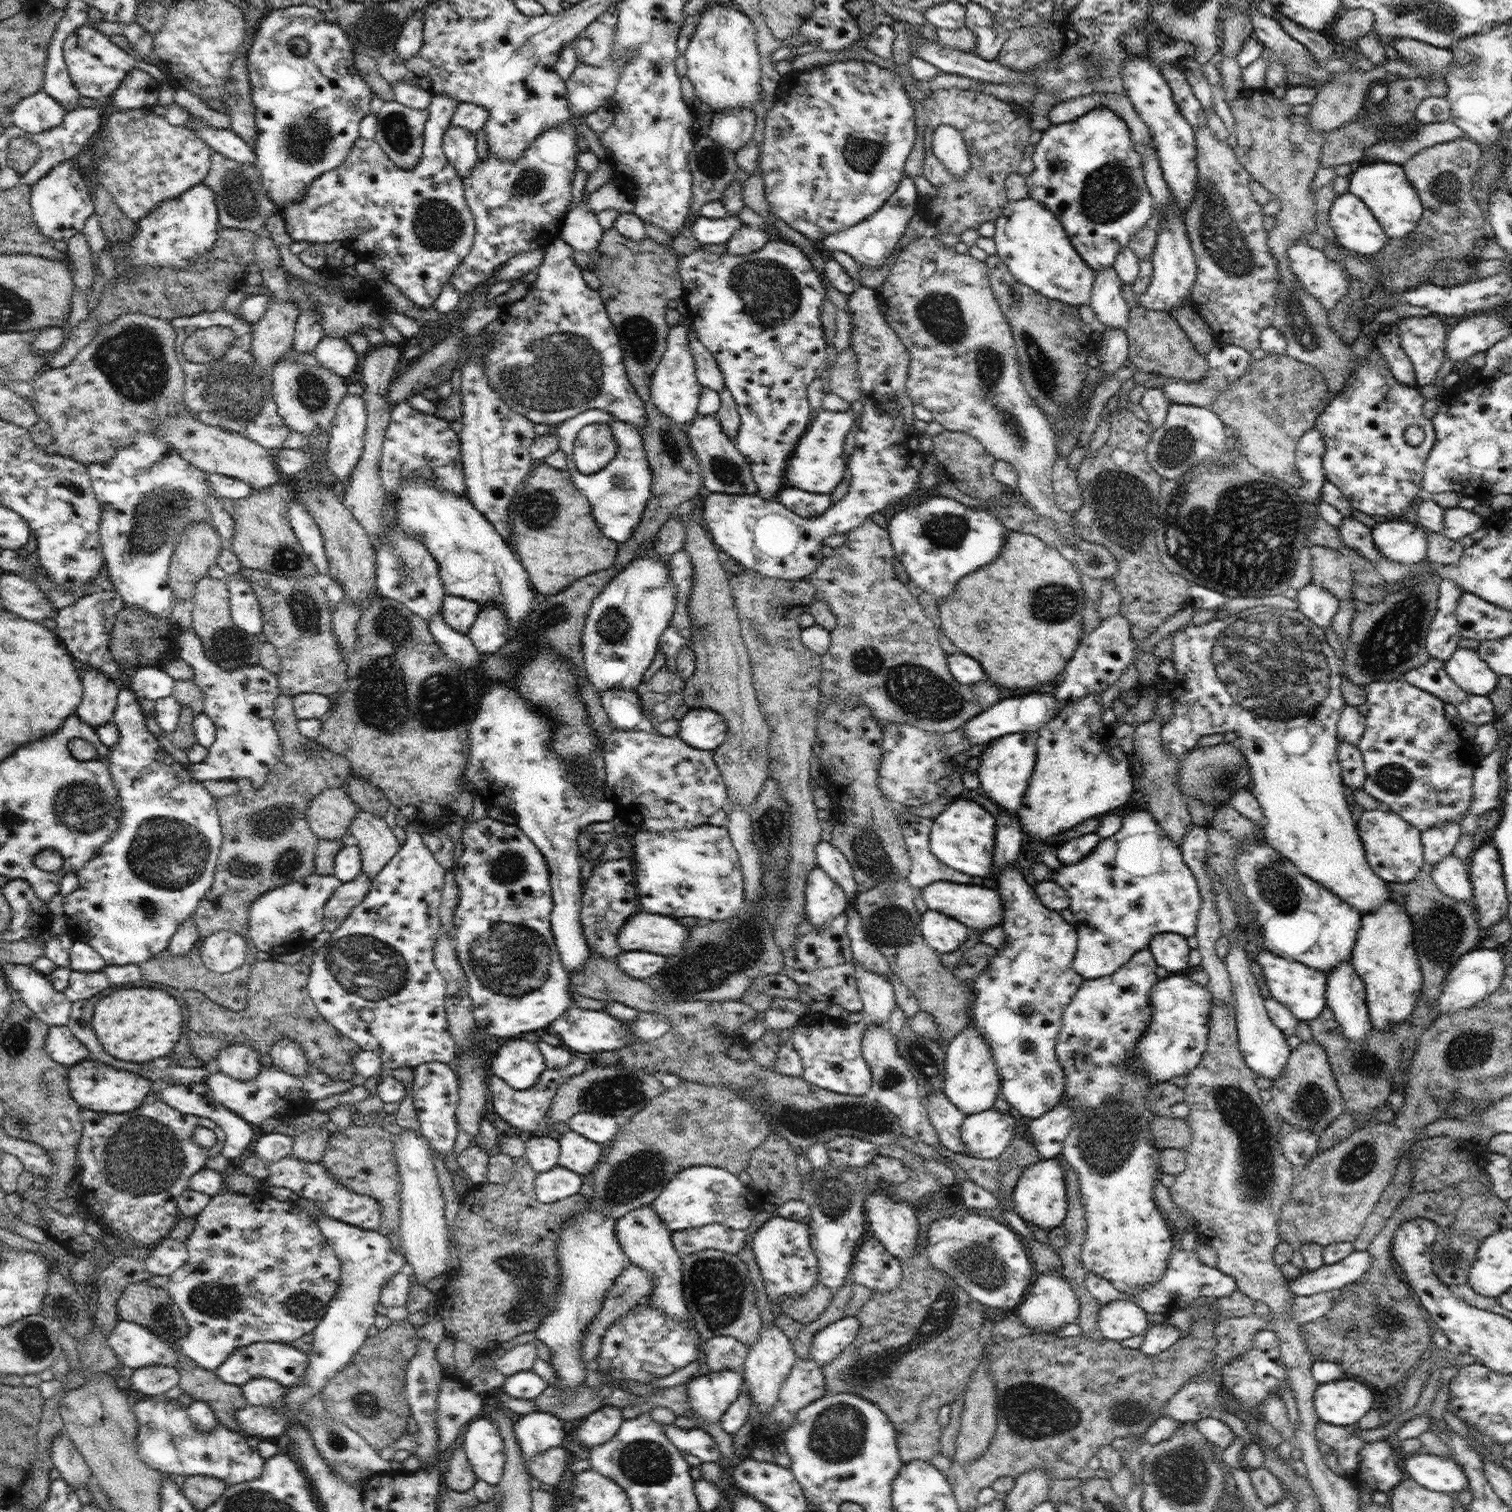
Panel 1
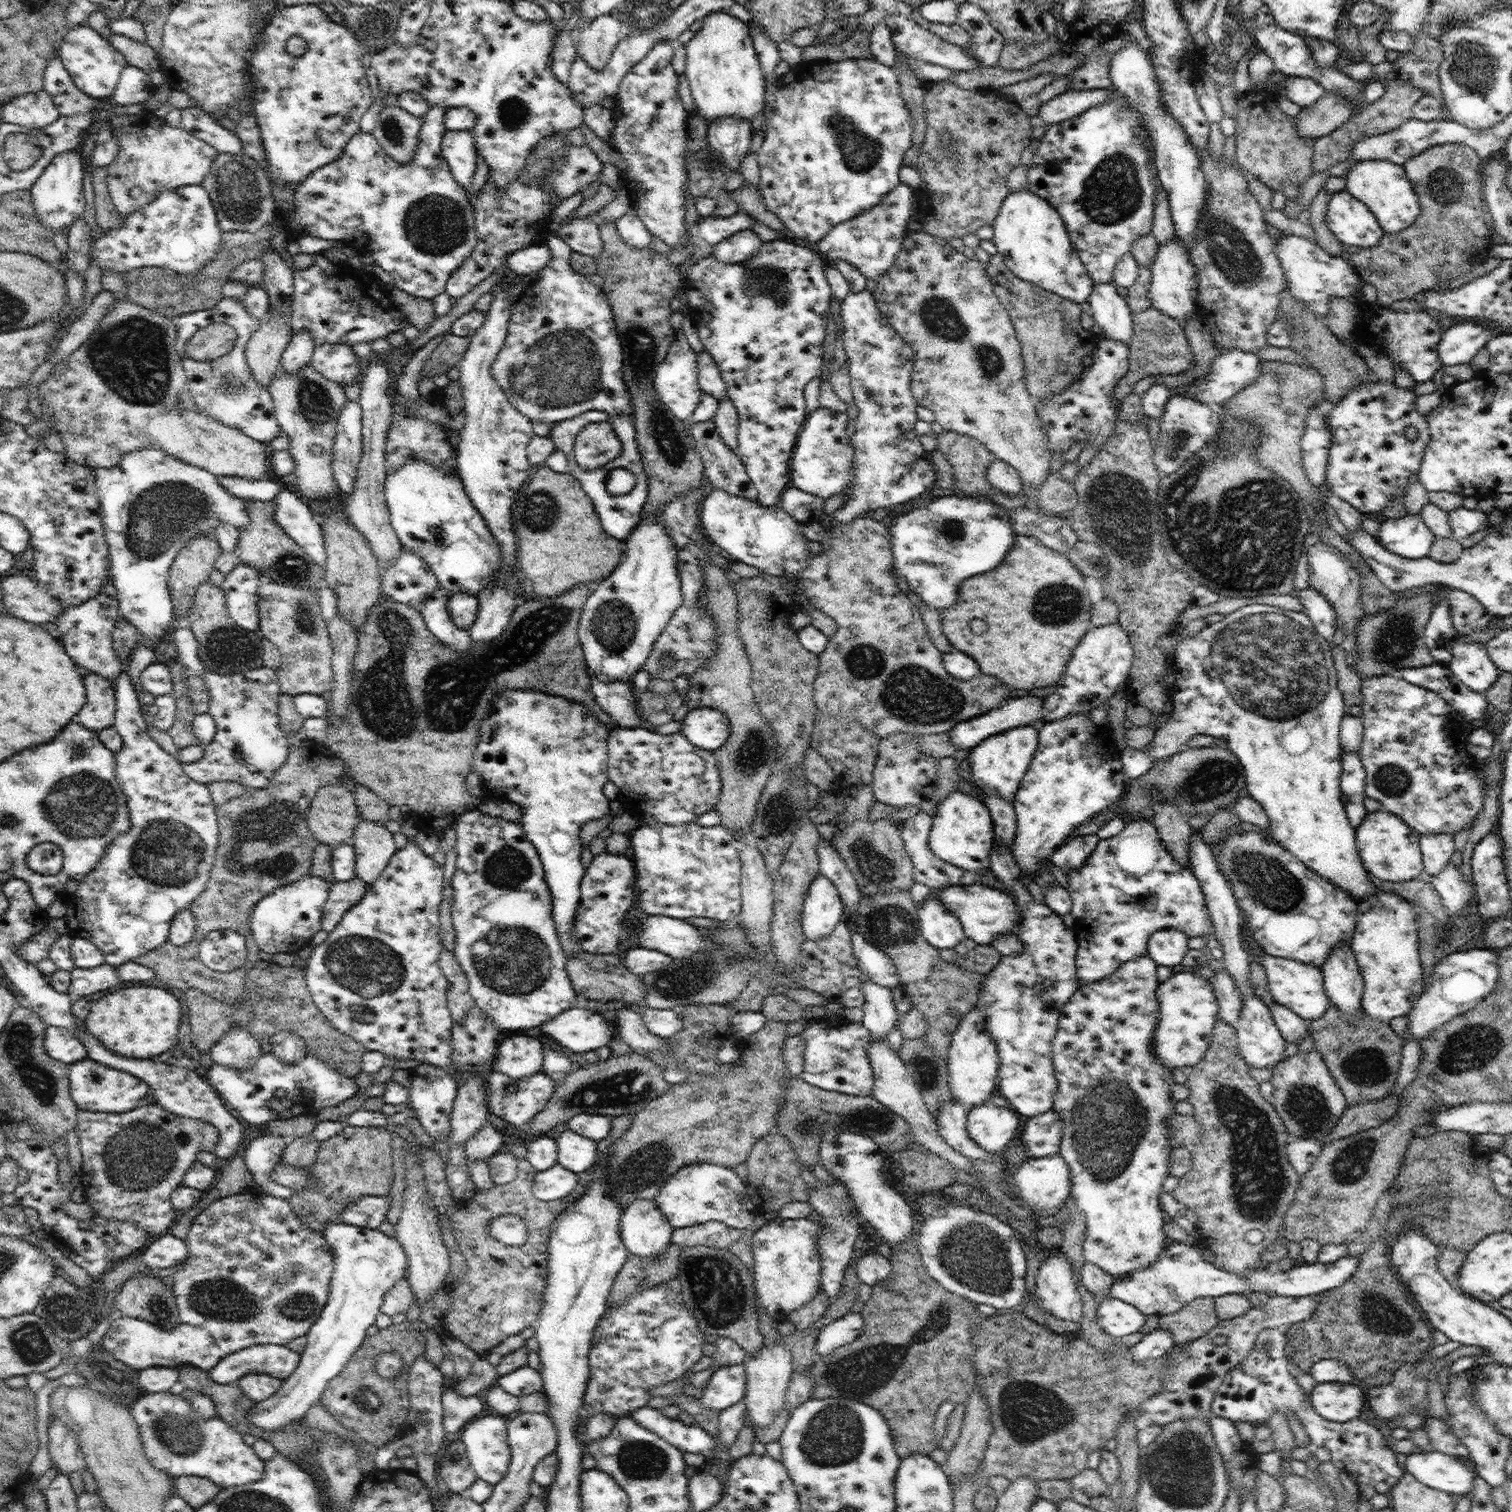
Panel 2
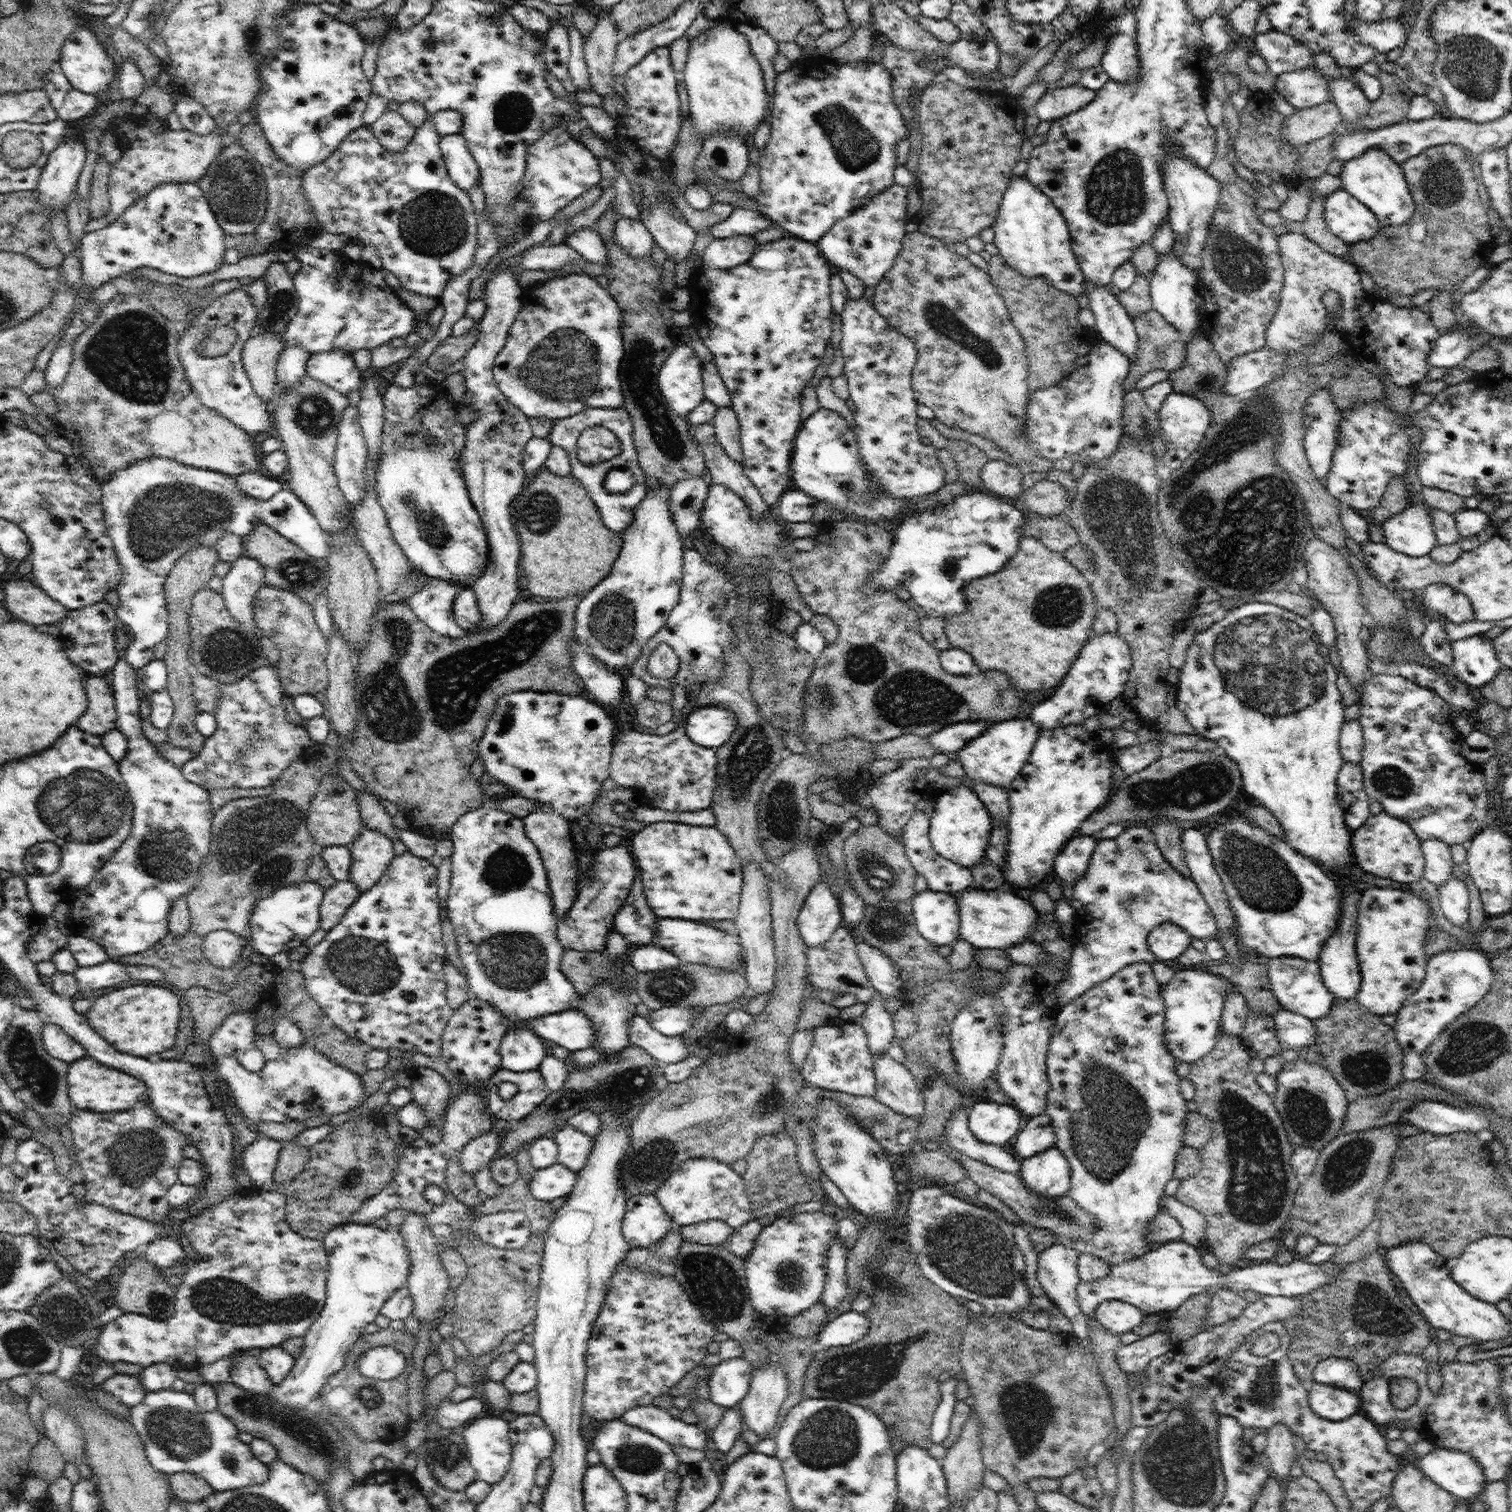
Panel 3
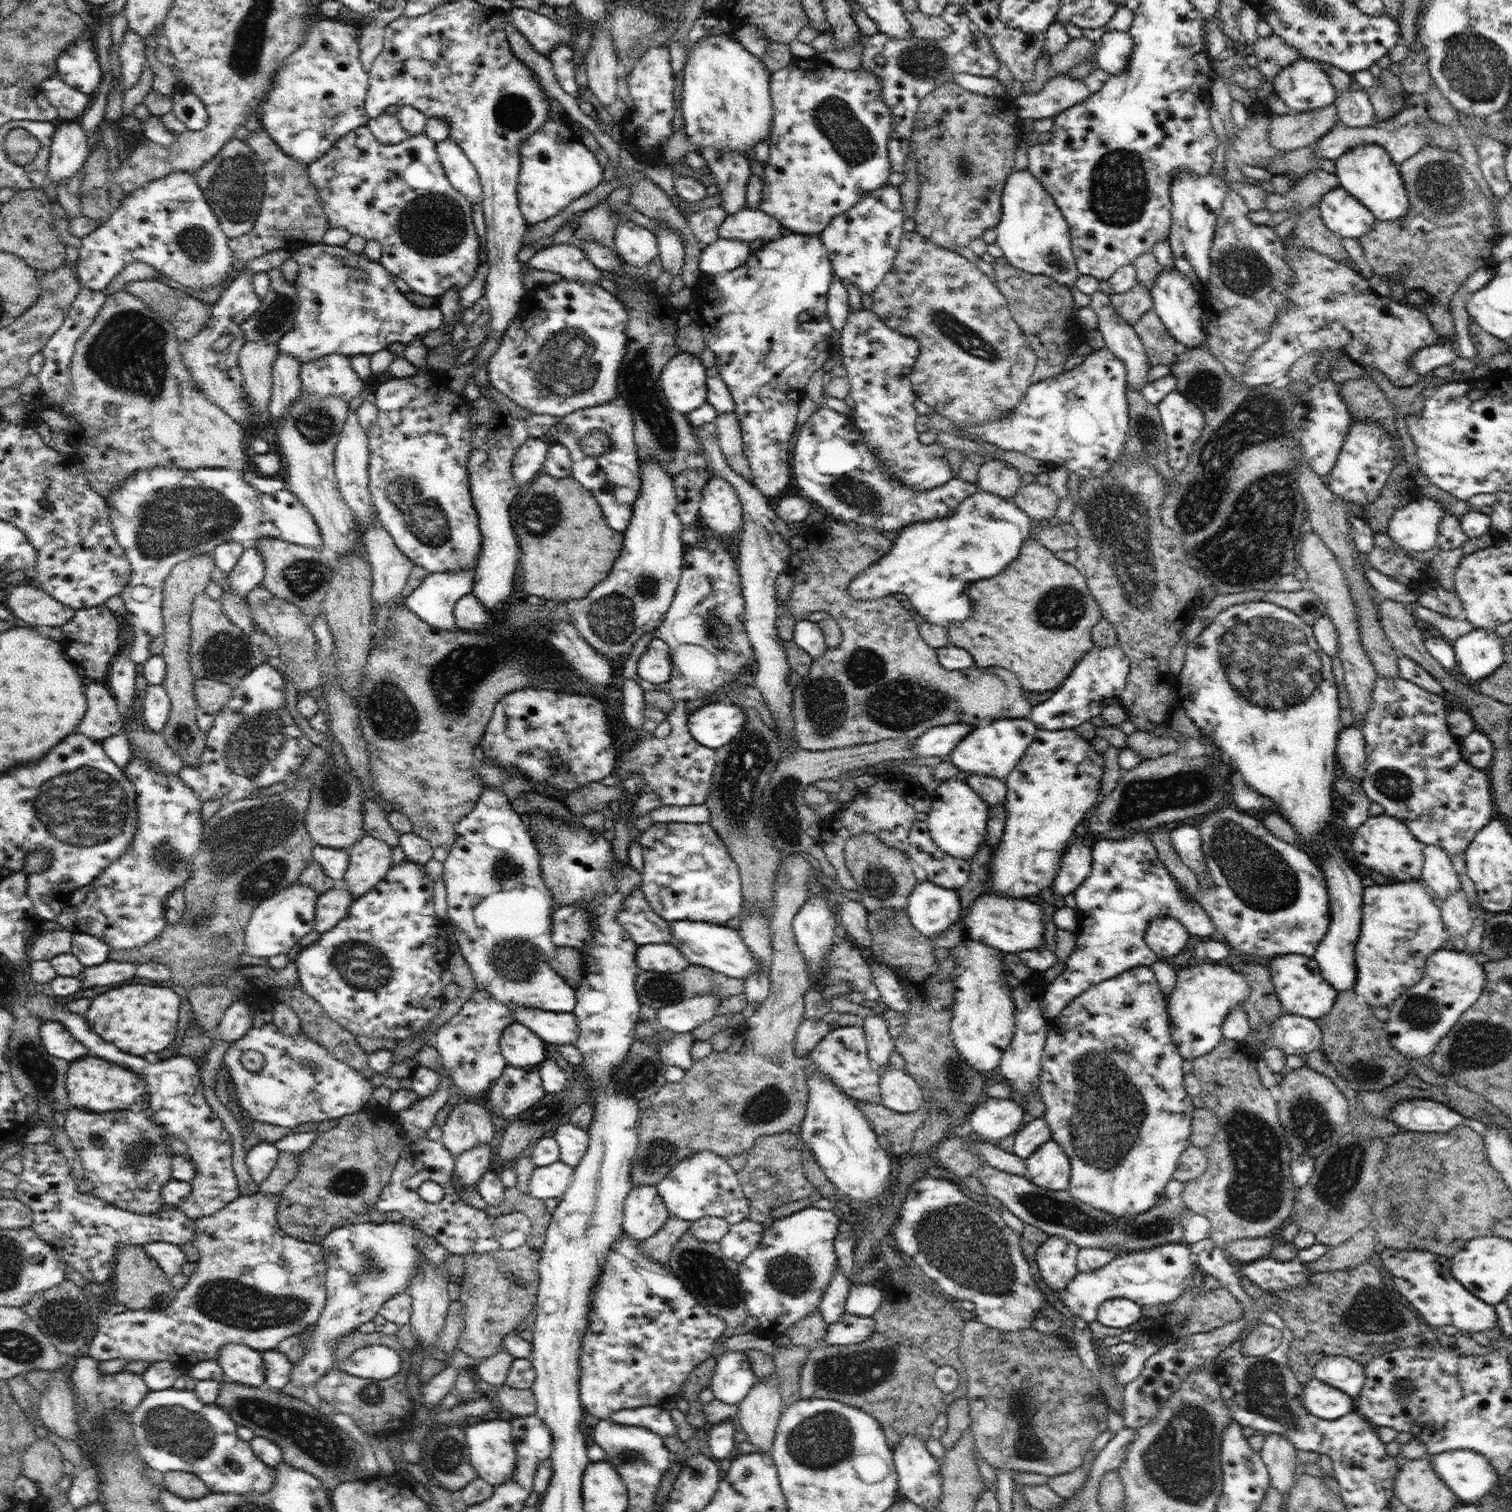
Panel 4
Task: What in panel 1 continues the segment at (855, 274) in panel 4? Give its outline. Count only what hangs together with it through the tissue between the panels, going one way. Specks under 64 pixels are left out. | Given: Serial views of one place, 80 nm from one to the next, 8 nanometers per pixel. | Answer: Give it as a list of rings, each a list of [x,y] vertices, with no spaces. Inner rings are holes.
[[[906,174],[896,192],[880,207],[876,214],[850,229],[838,230],[838,232],[826,236],[818,242],[818,251],[824,258],[832,258],[836,251],[845,252],[859,266],[866,268],[878,268],[878,266],[886,264],[886,260],[890,260],[890,256],[896,252],[912,216],[918,212],[918,200],[920,200],[920,195],[914,179]]]

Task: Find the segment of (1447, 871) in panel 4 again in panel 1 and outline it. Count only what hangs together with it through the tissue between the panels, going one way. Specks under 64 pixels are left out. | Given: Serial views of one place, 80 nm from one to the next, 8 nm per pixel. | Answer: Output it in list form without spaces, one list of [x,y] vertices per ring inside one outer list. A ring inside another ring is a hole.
[[[1458,821],[1421,831],[1424,860],[1435,867],[1442,859],[1446,859],[1452,854],[1461,833],[1461,824]]]

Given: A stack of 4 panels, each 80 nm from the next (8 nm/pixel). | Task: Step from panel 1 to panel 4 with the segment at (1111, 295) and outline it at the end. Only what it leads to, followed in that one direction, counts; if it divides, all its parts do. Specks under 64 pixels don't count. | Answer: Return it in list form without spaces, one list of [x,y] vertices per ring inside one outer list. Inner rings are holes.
[[[1094,292],[1089,306],[1097,314],[1098,330],[1102,333],[1105,347],[1113,352],[1126,366],[1128,388],[1140,391],[1148,379],[1150,363],[1144,345],[1135,328],[1126,322],[1110,304],[1110,296]]]

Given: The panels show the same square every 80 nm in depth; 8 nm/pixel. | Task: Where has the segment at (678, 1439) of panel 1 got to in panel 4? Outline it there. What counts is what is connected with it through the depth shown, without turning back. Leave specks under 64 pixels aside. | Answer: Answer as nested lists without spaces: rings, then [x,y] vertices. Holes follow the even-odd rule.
[[[645,1406],[635,1409],[622,1409],[615,1412],[611,1418],[618,1424],[626,1424],[628,1427],[642,1427],[650,1429],[650,1432],[658,1434],[663,1439],[667,1436],[678,1435],[677,1424],[674,1422],[670,1411],[662,1406]]]

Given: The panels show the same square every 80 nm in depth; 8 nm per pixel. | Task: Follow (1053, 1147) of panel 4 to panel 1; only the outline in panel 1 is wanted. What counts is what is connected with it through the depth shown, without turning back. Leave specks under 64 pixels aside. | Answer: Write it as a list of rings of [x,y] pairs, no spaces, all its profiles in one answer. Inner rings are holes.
[[[1056,1157],[1043,1158],[1040,1162],[1025,1168],[1019,1176],[1013,1193],[1012,1208],[1027,1225],[1037,1226],[1048,1232],[1060,1227],[1066,1219],[1066,1211],[1068,1211],[1066,1196],[1065,1172],[1063,1172],[1059,1160]]]

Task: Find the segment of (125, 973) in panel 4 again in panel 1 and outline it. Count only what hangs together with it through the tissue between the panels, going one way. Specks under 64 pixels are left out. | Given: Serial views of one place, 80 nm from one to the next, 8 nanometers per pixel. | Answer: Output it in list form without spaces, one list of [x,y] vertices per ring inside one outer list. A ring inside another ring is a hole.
[[[72,970],[69,976],[68,987],[63,993],[70,1002],[90,999],[90,996],[98,994],[100,990],[108,988],[110,981],[103,970],[80,972]]]

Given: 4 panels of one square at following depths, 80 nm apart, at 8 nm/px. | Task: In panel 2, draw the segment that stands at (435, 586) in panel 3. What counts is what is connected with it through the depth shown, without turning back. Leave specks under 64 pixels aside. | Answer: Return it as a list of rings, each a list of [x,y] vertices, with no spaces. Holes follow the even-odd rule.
[[[441,585],[427,598],[418,611],[422,614],[428,630],[441,641],[457,652],[467,652],[473,648],[473,640],[467,630],[458,628],[447,611],[450,592]]]

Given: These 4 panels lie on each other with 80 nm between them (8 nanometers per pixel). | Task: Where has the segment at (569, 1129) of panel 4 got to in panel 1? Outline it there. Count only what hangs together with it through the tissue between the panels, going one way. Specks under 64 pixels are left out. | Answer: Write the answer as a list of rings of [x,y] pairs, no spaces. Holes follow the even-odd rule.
[[[574,1131],[565,1132],[559,1141],[559,1165],[578,1175],[590,1174],[601,1160],[602,1146]]]

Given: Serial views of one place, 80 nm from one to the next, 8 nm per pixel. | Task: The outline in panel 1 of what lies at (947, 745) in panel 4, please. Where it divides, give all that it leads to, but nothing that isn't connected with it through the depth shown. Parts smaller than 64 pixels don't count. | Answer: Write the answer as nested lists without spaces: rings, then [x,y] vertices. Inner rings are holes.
[[[1028,694],[1020,698],[1008,698],[998,702],[994,707],[988,708],[985,712],[978,714],[968,723],[962,725],[962,734],[964,738],[972,744],[972,748],[976,751],[982,746],[990,744],[992,740],[1000,739],[1000,737],[1020,732],[1037,733],[1040,728],[1044,727],[1050,720],[1058,715],[1056,709],[1057,700],[1050,694]]]

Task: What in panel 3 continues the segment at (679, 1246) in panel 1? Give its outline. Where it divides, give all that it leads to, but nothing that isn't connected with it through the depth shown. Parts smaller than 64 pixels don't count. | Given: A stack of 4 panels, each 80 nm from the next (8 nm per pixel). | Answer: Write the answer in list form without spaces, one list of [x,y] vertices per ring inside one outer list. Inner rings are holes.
[[[706,1220],[699,1224],[681,1226],[682,1241],[721,1245],[728,1242],[734,1229],[722,1220]]]

